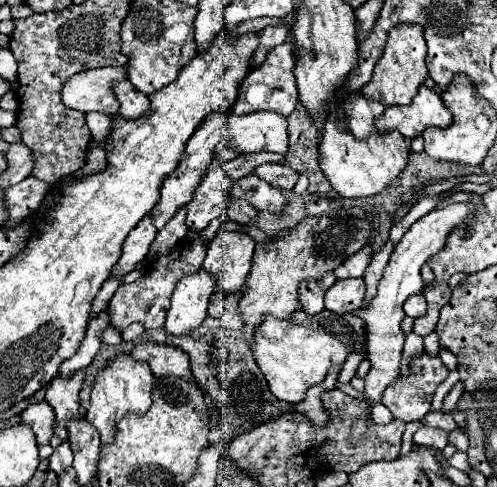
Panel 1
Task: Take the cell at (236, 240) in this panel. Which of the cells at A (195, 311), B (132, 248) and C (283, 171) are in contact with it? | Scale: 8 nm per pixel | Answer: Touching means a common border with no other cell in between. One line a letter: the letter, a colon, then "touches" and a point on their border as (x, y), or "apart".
A: touches (210, 275)
B: apart
C: apart

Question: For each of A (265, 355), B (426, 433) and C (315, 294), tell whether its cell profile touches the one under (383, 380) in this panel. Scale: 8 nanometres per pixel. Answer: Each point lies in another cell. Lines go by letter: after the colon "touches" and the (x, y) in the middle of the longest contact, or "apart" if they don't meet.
A: touches (364, 329)
B: apart
C: apart

